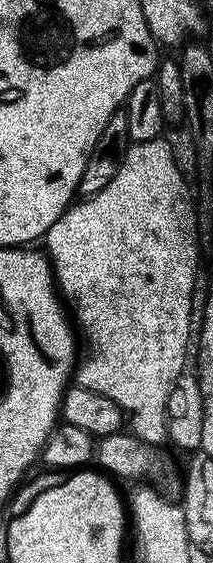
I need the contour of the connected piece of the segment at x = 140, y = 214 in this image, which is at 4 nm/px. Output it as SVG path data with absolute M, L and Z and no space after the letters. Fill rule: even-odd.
M158 136L146 142L132 143L120 155L117 171L111 176L108 184L94 194L82 197L81 203L78 201L70 205L43 235L43 243L45 242L46 246L44 249L47 251L56 285L59 288L69 288L73 292L93 294L99 302L99 310L103 316L103 320L83 320L83 325L79 327L80 333L85 333L85 338L89 341L89 351L76 363L76 385L110 397L123 412L127 426L129 422L128 429L131 433L150 444L161 444L161 441L166 441L166 400L169 389L177 381L178 375L186 369L184 368L185 349L189 346L189 317L193 314L193 281L197 278L197 270L193 265L197 262L197 250L193 247L192 236L189 235L189 206L185 203L185 179L187 179L186 175L175 166L171 158L171 148L168 147L164 137ZM91 362L99 362L99 368L91 368Z

